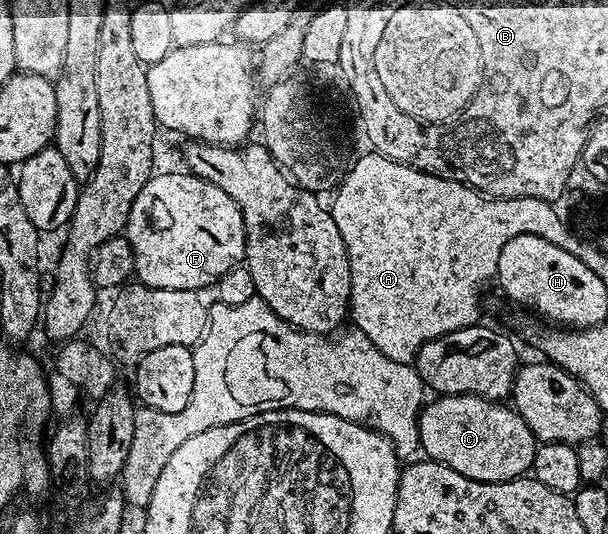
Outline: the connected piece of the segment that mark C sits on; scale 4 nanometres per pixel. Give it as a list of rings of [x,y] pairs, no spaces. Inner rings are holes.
[[[450,393],[432,400],[420,411],[420,447],[427,460],[442,463],[458,471],[458,475],[466,475],[466,479],[475,481],[512,481],[531,470],[538,442],[511,404],[488,401],[472,393]]]

